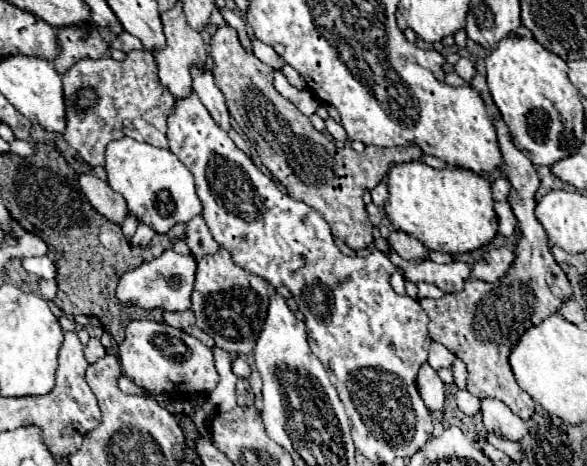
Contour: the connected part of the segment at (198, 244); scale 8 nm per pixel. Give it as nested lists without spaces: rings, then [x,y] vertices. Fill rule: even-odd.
[[[202,216],[192,218],[186,226],[188,226],[186,244],[188,244],[188,248],[192,250],[192,254],[196,258],[202,258],[206,254],[214,254],[218,250],[218,244],[214,242],[214,238],[212,238],[212,234],[210,234],[210,230],[208,230]]]

